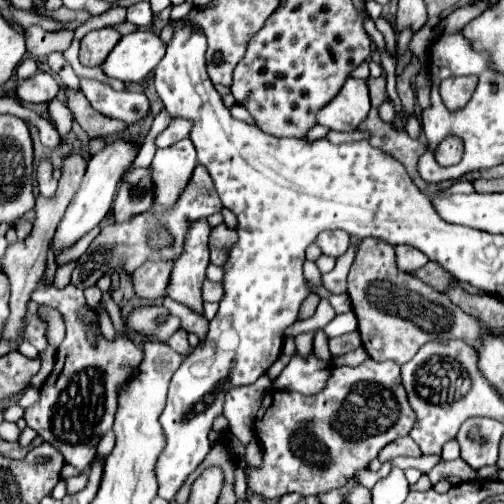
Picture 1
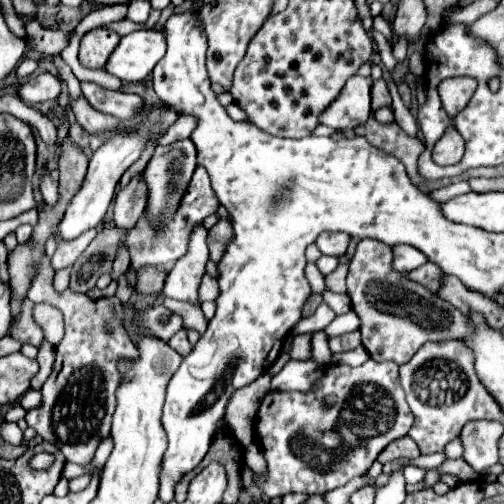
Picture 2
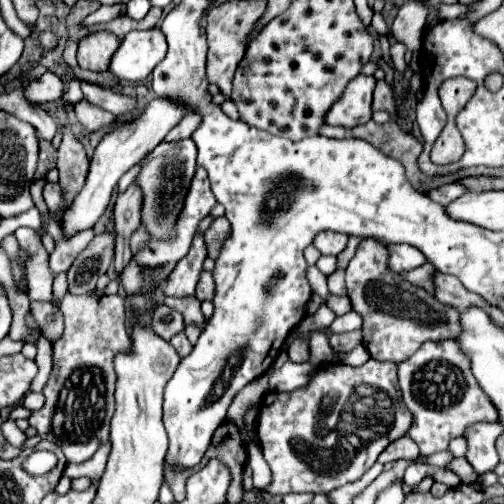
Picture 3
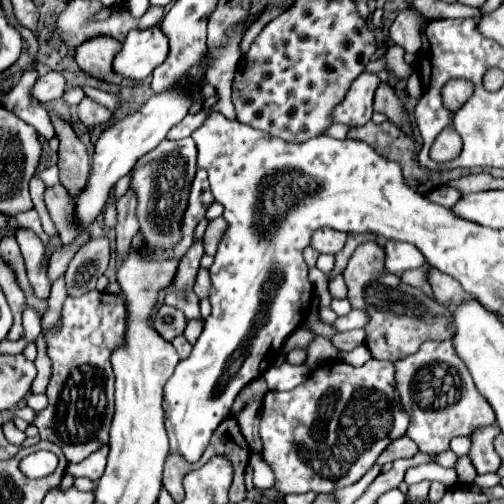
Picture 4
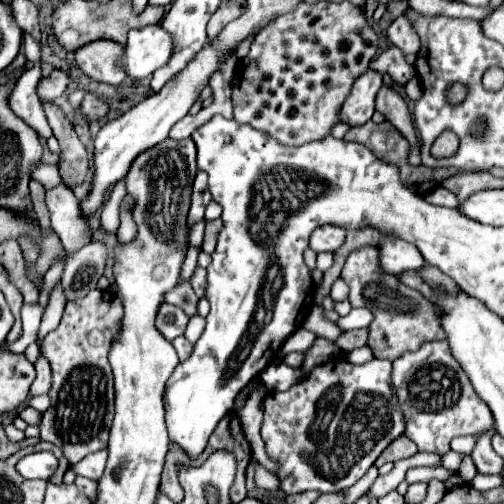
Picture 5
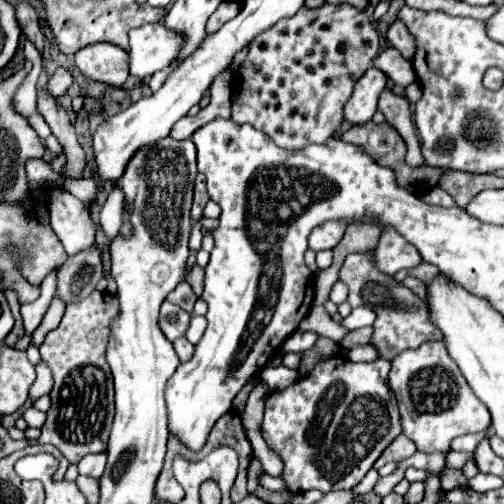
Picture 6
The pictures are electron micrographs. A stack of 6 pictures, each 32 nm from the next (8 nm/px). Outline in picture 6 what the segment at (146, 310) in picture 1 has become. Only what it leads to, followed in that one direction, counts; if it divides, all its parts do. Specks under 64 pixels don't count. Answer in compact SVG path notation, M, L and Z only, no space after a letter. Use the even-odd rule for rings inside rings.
M168 300L162 304L160 328L170 342L174 342L176 338L182 338L188 330L188 324L190 324L190 314L186 310L182 310L180 306L176 306Z

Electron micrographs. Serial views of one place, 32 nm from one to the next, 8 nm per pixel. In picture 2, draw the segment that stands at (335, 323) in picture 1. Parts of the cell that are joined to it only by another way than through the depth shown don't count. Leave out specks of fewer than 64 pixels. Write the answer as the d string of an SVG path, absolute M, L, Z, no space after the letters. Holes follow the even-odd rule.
M350 310L348 314L342 314L342 316L336 316L328 326L326 326L326 334L328 336L338 336L338 334L344 334L344 332L352 332L352 330L358 330L360 328L360 318L356 316L354 310Z

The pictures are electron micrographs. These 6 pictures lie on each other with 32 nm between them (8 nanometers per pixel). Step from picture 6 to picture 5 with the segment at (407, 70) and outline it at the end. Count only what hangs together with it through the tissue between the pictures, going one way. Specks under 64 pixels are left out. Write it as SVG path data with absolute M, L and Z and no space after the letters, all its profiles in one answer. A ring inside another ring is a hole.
M390 46L386 52L382 52L380 56L376 56L370 64L370 68L378 70L378 72L386 72L392 76L392 80L400 86L406 86L412 76L416 74L414 66L410 66L404 58L404 54L396 48L396 46Z

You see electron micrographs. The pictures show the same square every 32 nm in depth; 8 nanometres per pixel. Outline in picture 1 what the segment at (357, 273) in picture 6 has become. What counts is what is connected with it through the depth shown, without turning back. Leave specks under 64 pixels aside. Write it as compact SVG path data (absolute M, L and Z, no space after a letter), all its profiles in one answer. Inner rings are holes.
M364 238L358 246L360 248L348 274L348 288L352 310L358 316L362 344L370 358L378 362L392 360L396 364L406 364L426 342L444 342L452 338L460 338L464 342L476 340L476 332L480 332L476 318L464 314L442 292L436 292L414 276L400 272L390 244Z

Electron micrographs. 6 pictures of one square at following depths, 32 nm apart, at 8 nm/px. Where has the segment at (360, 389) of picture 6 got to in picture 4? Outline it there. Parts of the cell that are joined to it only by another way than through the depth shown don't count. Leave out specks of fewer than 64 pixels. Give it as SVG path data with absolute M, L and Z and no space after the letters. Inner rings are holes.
M342 360L318 366L310 378L288 390L268 392L262 404L260 436L264 442L264 458L276 474L276 490L280 494L300 492L336 492L338 488L358 482L384 448L400 438L408 428L408 414L400 408L394 388L394 364L388 360L368 360L364 366L350 366Z

